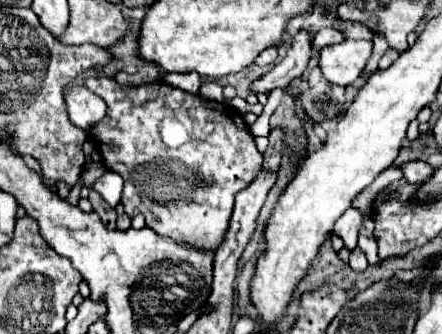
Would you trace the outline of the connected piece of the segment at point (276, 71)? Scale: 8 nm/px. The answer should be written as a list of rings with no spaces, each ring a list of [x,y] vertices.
[[[300,29],[292,41],[292,49],[288,51],[288,55],[250,85],[252,93],[270,93],[276,87],[286,87],[294,77],[306,73],[310,55],[310,37],[306,29]]]

